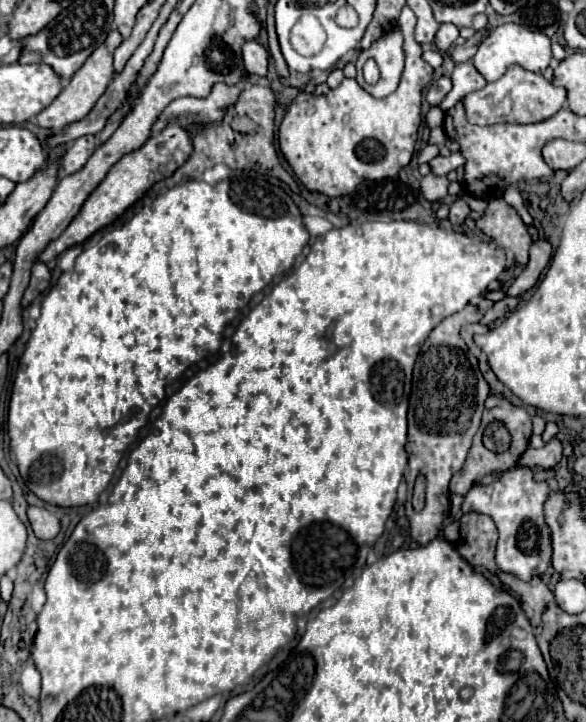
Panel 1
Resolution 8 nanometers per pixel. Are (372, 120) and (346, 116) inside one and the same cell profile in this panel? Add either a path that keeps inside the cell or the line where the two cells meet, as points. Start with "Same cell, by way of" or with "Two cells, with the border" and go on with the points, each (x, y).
Same cell, by way of (356, 120)

